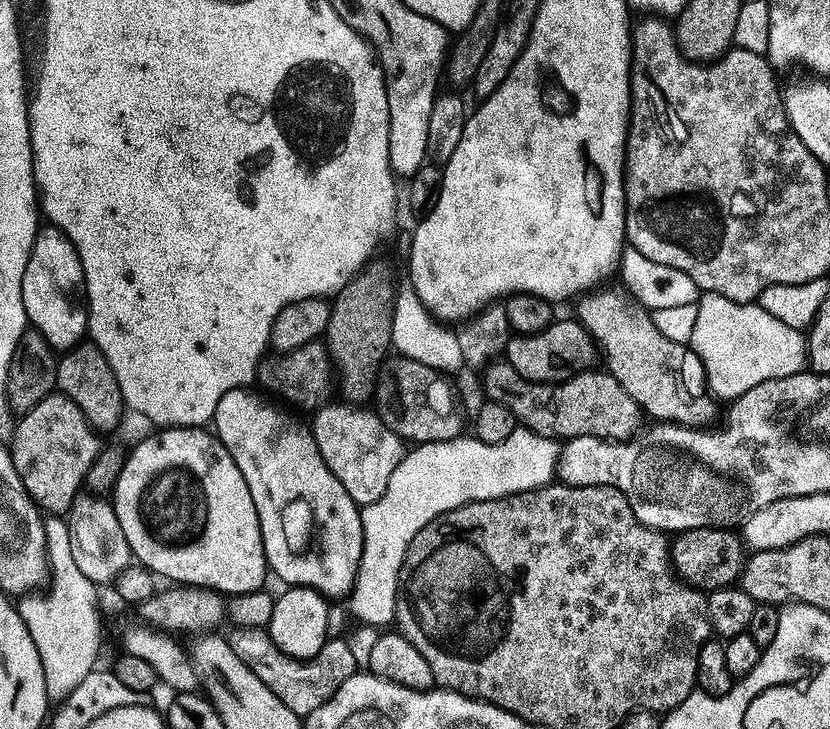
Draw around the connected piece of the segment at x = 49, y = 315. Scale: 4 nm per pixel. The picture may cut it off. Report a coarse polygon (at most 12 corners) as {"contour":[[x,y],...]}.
{"contour":[[59,228],[36,238],[22,282],[31,327],[67,354],[85,339],[72,301],[84,267]]}

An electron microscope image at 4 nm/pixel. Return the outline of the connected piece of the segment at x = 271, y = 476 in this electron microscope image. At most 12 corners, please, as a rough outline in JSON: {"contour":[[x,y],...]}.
{"contour":[[250,388],[216,437],[246,478],[271,573],[355,585],[360,506],[311,425]]}

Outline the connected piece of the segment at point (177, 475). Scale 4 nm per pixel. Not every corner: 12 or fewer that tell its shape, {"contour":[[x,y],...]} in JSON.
{"contour":[[192,468],[140,488],[144,528],[168,552],[208,536],[208,488]]}

